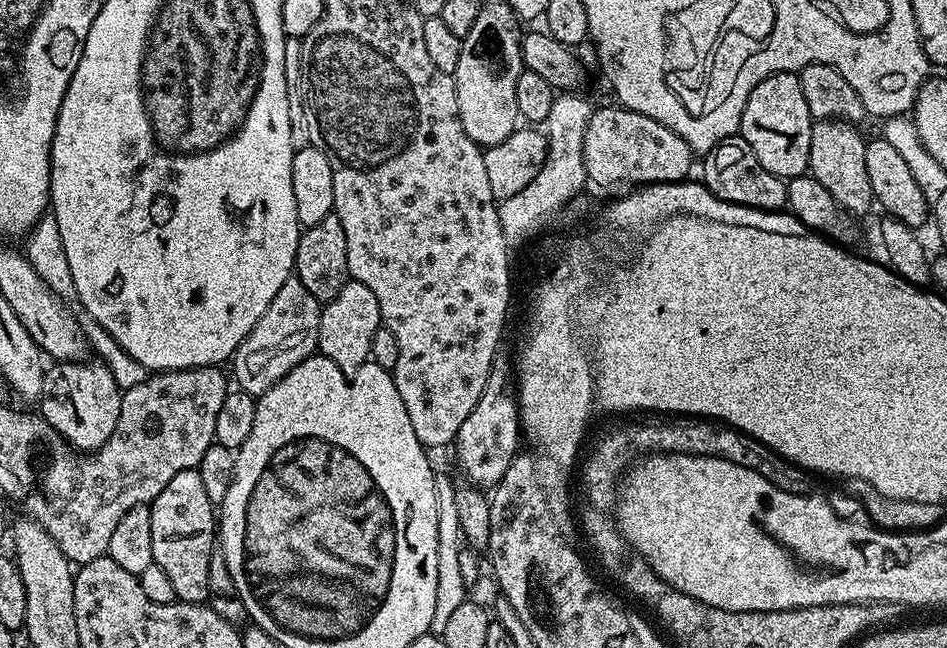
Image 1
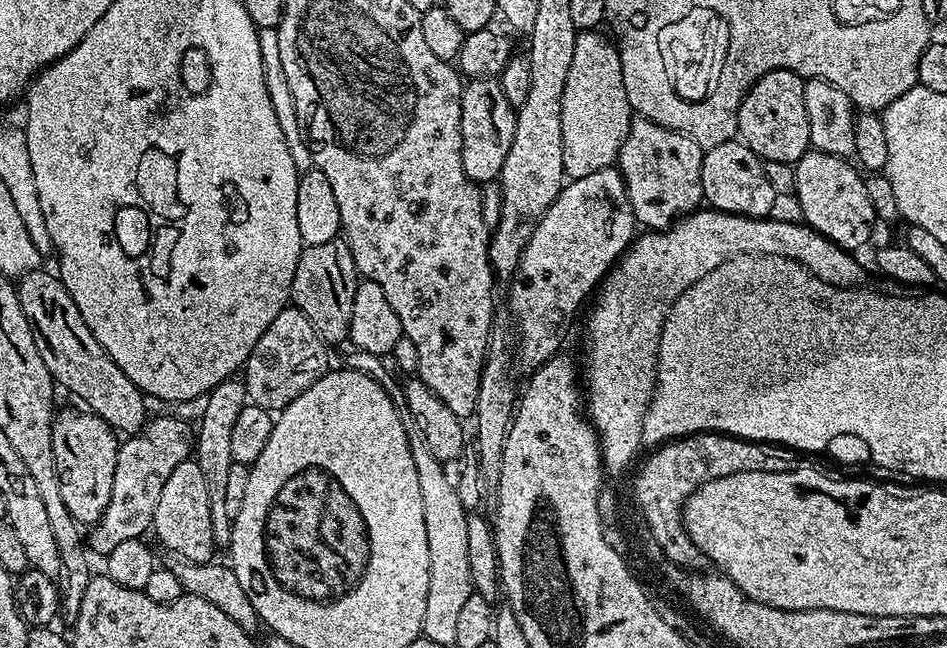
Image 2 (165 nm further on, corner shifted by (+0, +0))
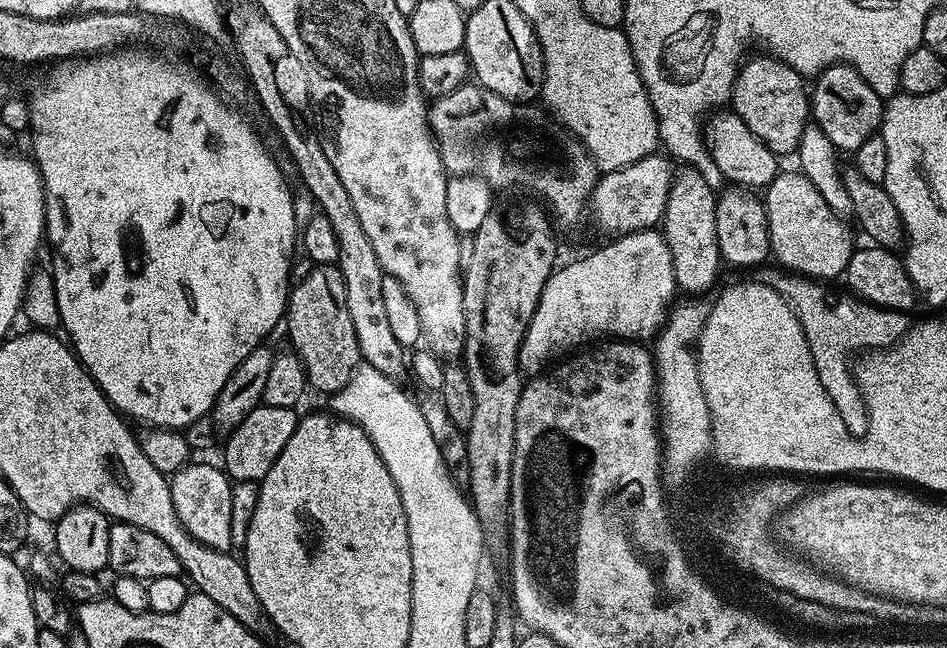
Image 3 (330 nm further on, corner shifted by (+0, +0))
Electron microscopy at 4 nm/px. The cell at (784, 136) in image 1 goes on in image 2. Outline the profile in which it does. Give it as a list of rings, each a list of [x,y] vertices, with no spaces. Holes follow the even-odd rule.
[[[783,68],[762,78],[744,95],[736,115],[739,139],[765,162],[795,165],[810,150],[810,122],[806,118],[806,102],[802,102],[804,80]]]

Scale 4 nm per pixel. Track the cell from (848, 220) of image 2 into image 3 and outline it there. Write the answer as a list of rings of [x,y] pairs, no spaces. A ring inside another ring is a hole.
[[[799,170],[781,171],[768,183],[762,199],[768,219],[770,252],[773,257],[777,256],[781,260],[777,261],[785,269],[821,282],[832,282],[835,276],[843,277],[847,273],[848,263],[854,251],[852,232],[848,229],[847,222],[844,221],[847,219],[841,213],[834,211],[826,202],[826,198],[822,198],[822,194],[818,194],[818,190],[814,190],[814,182],[810,182],[810,178],[806,178],[804,173]]]

